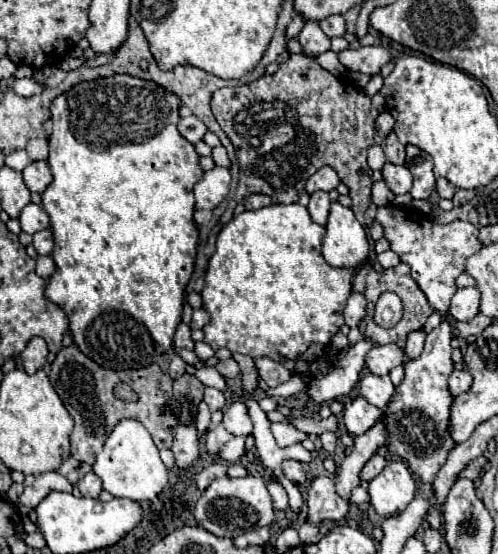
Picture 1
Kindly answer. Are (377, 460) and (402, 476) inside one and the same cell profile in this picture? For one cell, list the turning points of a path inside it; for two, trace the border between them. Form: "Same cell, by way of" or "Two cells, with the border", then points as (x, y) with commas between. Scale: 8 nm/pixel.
Two cells, with the border (369, 482), (371, 482), (371, 480), (373, 480), (375, 476), (378, 476), (383, 471), (383, 468), (387, 466), (388, 462)

